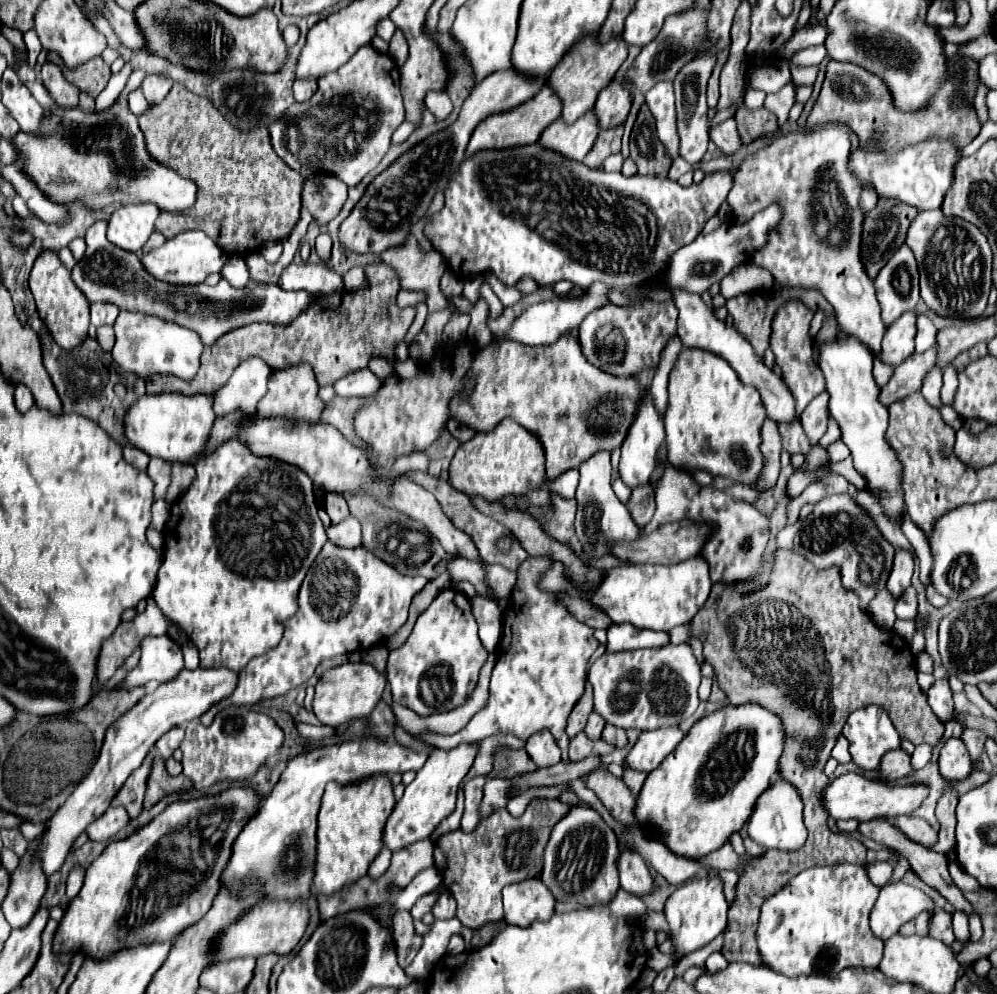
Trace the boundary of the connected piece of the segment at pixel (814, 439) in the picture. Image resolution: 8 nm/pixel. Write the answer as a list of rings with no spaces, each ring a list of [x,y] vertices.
[[[827,393],[817,395],[807,405],[807,409],[801,413],[801,427],[809,443],[815,447],[827,429]]]

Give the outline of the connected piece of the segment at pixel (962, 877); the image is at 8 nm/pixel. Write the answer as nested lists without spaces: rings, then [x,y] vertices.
[[[955,861],[949,863],[949,873],[951,873],[955,885],[957,885],[963,893],[967,893],[967,891],[979,891],[979,889],[981,889],[981,885],[979,885],[969,873],[965,873],[959,863],[955,863]]]

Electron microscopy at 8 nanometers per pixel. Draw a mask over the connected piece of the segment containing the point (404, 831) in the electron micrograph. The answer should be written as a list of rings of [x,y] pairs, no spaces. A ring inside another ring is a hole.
[[[461,743],[449,751],[437,749],[429,755],[427,763],[423,765],[423,769],[417,771],[415,781],[405,787],[405,795],[401,797],[401,801],[397,801],[391,817],[387,819],[383,833],[383,845],[387,849],[391,851],[403,849],[415,841],[427,839],[435,831],[435,827],[455,809],[455,795],[459,783],[471,769],[475,755],[477,755],[475,743]]]

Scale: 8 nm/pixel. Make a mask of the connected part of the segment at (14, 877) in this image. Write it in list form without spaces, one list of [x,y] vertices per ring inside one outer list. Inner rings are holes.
[[[37,841],[29,843],[27,853],[21,857],[19,867],[11,873],[9,895],[3,903],[3,913],[13,929],[25,927],[37,913],[47,889],[47,879],[39,863],[31,857]]]

